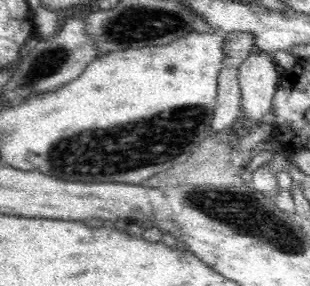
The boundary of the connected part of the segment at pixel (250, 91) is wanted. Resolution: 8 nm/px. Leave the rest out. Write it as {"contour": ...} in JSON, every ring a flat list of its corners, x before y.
{"contour":[[250,53,238,66,242,110,252,124,258,125,262,117,272,111,276,86,281,79,273,60,274,55,268,53]]}

